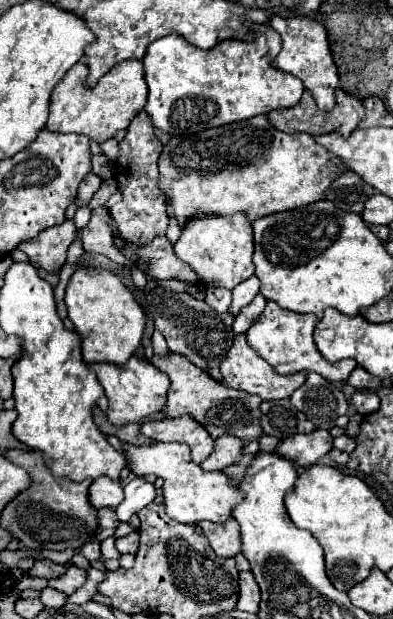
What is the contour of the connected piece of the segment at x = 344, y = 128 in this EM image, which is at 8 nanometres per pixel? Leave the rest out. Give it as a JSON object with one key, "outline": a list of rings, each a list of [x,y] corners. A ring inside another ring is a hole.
{"outline":[[[305,90],[303,92],[303,98],[291,106],[291,108],[279,108],[279,110],[271,110],[269,112],[269,122],[281,130],[281,132],[289,132],[289,134],[295,134],[295,132],[305,132],[305,134],[311,134],[311,136],[319,136],[319,134],[327,134],[327,132],[337,132],[341,134],[343,138],[349,138],[349,134],[357,128],[357,124],[361,122],[361,118],[365,116],[365,108],[363,104],[357,100],[357,98],[351,98],[349,94],[345,94],[343,90],[337,90],[337,104],[331,112],[321,112],[313,100],[313,96]]]}

